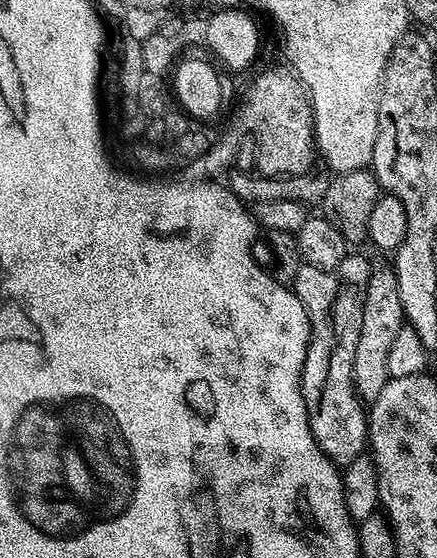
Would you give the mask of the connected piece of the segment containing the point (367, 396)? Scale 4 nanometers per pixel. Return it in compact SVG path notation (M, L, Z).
M392 263L377 264L370 270L369 281L366 282L365 288L363 284L363 295L360 300L359 346L355 346L353 385L362 401L371 402L379 398L383 386L387 386L387 382L391 379L387 370L387 357L399 330L406 327L403 302L399 298L399 282L395 282L395 270Z

